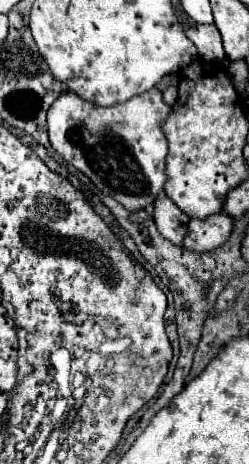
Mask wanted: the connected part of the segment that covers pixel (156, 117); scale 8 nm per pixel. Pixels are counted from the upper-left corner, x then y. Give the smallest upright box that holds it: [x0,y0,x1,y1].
[47,91,171,211]

